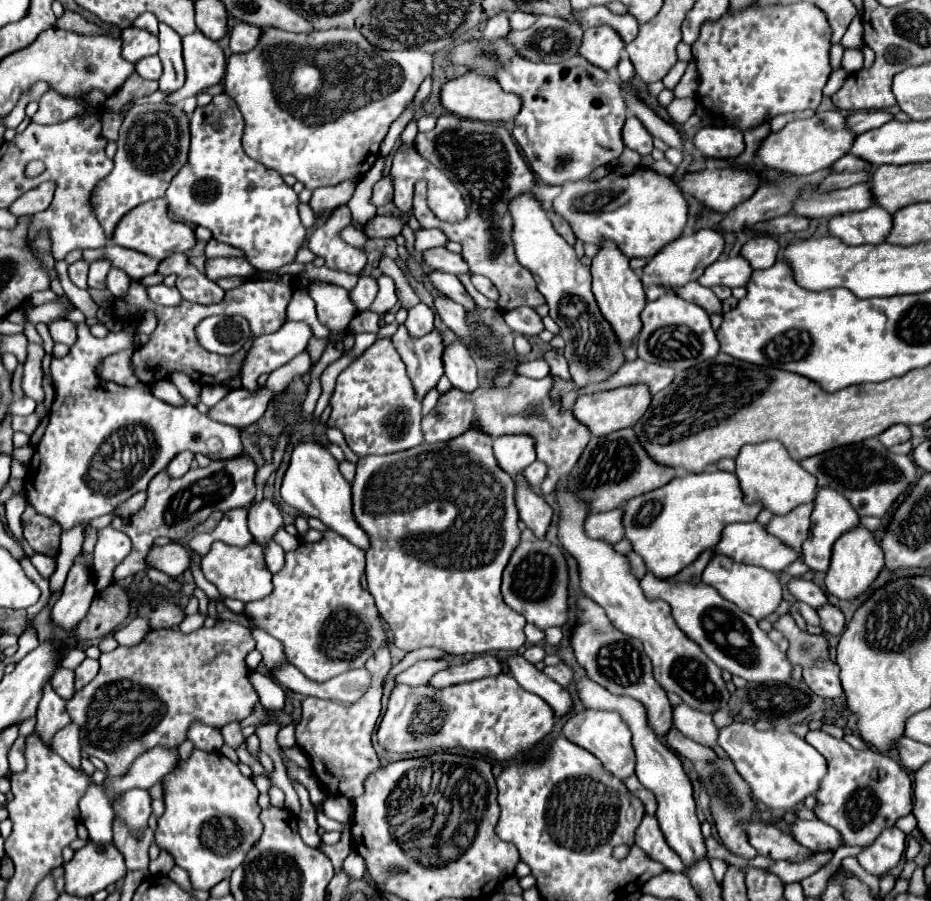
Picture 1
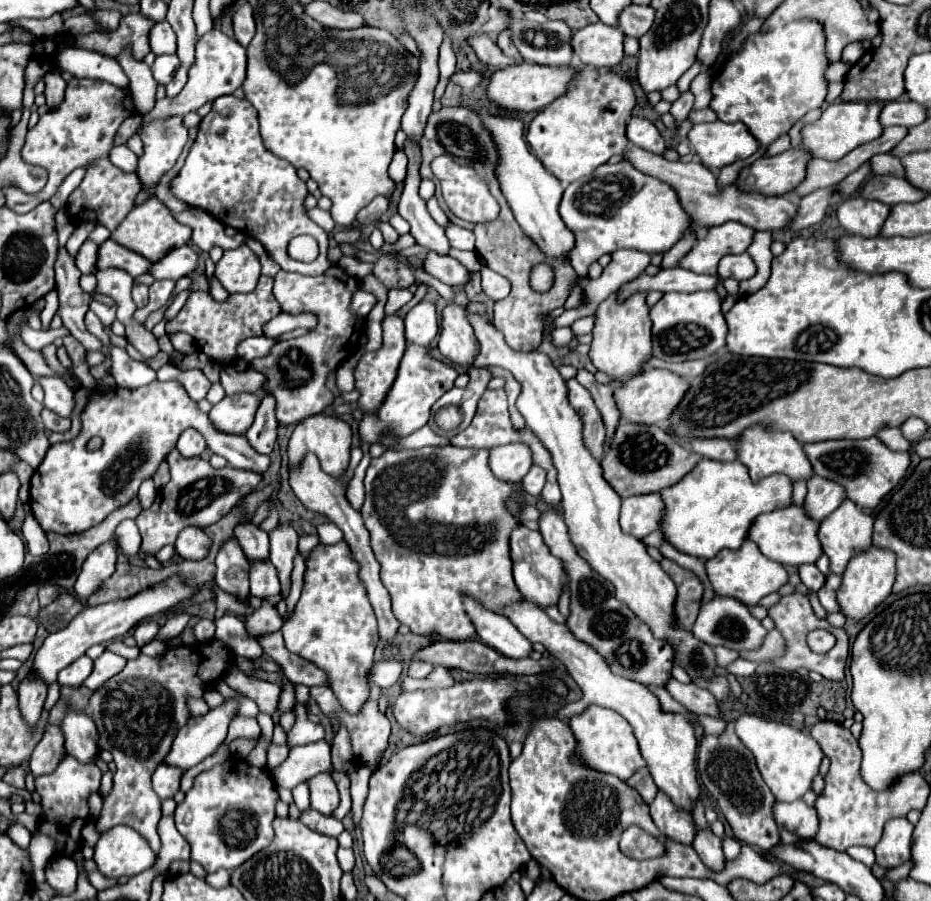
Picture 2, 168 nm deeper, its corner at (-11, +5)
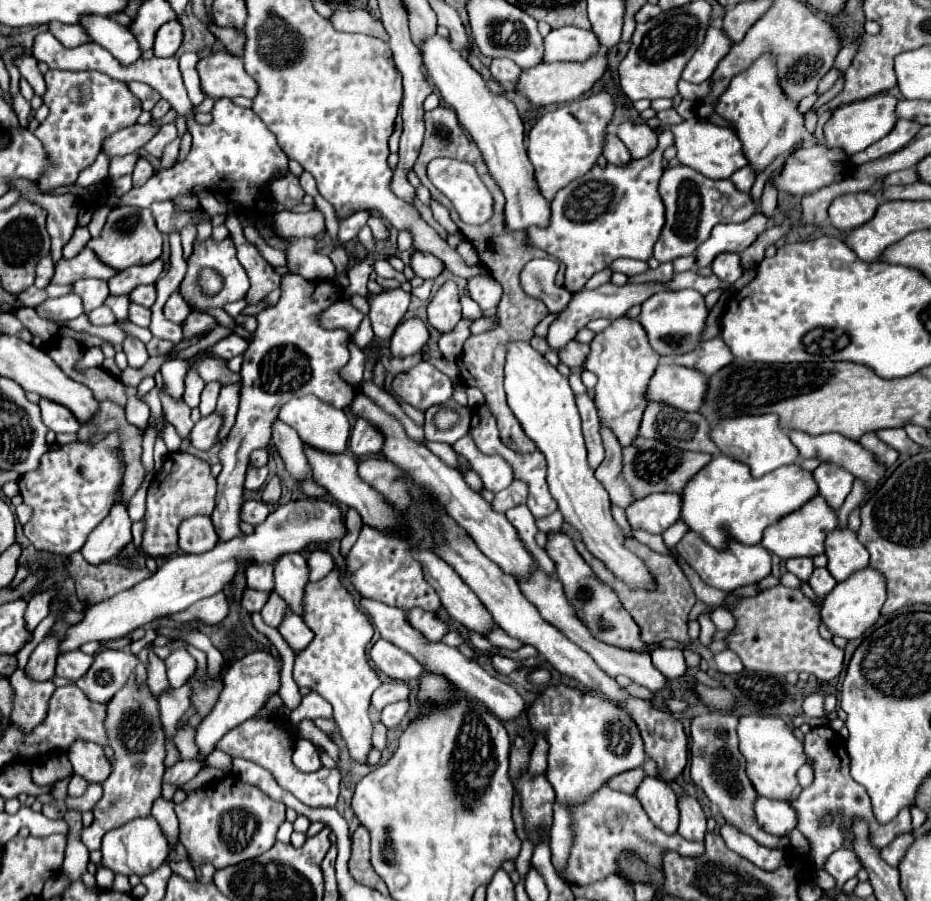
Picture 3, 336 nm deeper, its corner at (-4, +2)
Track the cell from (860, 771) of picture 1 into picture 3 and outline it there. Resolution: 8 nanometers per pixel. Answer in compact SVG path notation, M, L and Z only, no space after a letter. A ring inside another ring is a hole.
M828 725L812 727L804 735L804 751L806 751L808 759L814 759L814 783L808 789L804 789L796 801L792 801L792 807L798 811L798 827L796 829L808 839L808 845L810 845L808 859L816 869L822 869L826 859L834 851L844 849L846 843L854 843L852 827L856 821L868 823L868 827L870 827L868 841L876 849L882 849L888 843L892 843L892 839L898 833L912 831L910 809L902 809L896 815L896 819L892 819L888 825L882 825L876 821L866 789L850 777L850 757L844 747L844 741ZM826 817L830 817L830 821L826 821Z

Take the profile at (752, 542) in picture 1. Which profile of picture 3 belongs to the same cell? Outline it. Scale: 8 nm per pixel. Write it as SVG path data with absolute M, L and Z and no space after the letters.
M816 495L810 501L806 501L798 511L784 515L780 521L772 523L762 537L762 545L764 549L768 549L770 553L778 555L780 559L792 559L792 557L816 557L824 553L824 531L832 531L836 527L836 513L832 509L828 509L826 501Z

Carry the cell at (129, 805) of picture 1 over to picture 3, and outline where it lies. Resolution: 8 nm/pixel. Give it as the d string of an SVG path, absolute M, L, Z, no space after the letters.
M178 761L176 765L166 767L162 781L164 781L164 783L170 783L170 785L176 785L176 787L182 787L182 785L188 783L200 769L202 769L202 763L198 763L198 761Z

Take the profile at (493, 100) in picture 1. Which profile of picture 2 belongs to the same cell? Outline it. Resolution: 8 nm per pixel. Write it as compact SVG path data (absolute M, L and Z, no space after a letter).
M523 62L517 66L507 66L493 74L493 78L487 84L487 96L495 104L499 104L507 110L539 112L569 90L569 84L575 78L575 72L577 70L573 66L543 66L543 64L529 64L529 62Z

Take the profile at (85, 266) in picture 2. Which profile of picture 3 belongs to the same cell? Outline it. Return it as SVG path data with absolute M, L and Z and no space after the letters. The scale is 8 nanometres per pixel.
M78 227L76 231L74 231L74 235L72 235L72 239L66 243L66 247L64 247L64 259L72 259L72 257L76 257L76 253L80 253L84 247L86 247L86 243L90 241L90 233L88 233L88 229L86 227Z

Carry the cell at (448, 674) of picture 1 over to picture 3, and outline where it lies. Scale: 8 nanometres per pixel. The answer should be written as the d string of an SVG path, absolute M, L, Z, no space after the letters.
M384 679L384 683L372 695L372 705L376 709L384 709L388 703L408 699L408 695L410 695L410 687L406 683Z

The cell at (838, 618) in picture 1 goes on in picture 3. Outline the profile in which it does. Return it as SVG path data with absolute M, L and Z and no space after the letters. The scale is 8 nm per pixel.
M814 569L814 573L812 573L812 577L810 577L808 585L810 585L810 587L812 587L812 591L816 593L816 597L824 599L824 597L826 597L826 593L830 593L830 591L834 589L836 581L834 581L834 577L830 575L830 571L828 571L828 569Z

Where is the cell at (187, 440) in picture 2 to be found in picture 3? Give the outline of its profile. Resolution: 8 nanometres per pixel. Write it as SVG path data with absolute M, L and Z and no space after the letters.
M156 373L154 377L156 377L156 385L160 387L160 399L162 399L162 409L164 409L166 421L176 427L176 431L178 431L178 435L182 439L188 439L190 431L194 427L194 423L190 419L190 407L184 401L174 401L172 397L168 397L162 391L162 377L160 377L160 373Z

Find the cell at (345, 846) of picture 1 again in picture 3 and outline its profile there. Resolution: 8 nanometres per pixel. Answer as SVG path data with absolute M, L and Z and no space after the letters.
M381 722L373 725L372 742L376 750L382 751L386 747L387 728Z

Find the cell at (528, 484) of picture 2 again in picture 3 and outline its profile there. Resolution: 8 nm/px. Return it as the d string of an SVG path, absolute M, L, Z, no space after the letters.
M514 479L510 487L502 489L500 493L496 493L496 497L492 501L492 507L496 511L506 513L508 509L524 505L526 501L528 501L528 485L524 485L524 481L520 481L520 479Z

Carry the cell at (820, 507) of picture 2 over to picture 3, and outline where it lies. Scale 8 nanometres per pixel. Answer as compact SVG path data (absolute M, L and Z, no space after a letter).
M820 465L812 475L818 485L818 495L824 497L834 511L838 511L852 489L854 477L836 465Z

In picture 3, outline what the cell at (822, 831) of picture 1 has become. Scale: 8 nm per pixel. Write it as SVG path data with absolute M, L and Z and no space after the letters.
M766 797L756 799L758 825L772 835L790 835L796 829L796 809L788 801L774 801Z

